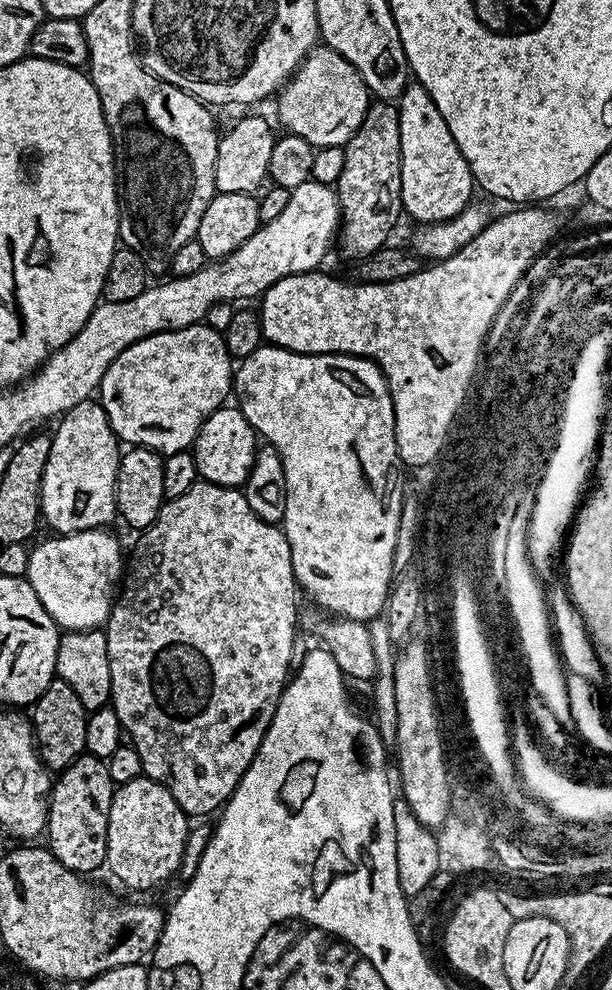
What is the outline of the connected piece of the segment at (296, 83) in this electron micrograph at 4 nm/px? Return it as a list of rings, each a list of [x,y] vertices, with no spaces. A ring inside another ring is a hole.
[[[317,46],[301,62],[296,73],[286,81],[275,97],[276,112],[287,131],[298,138],[306,138],[312,147],[343,148],[362,126],[370,103],[370,93],[364,79],[342,58],[342,54],[327,46]]]

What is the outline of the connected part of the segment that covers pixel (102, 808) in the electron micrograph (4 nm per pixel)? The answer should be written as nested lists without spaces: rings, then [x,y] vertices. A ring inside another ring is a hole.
[[[87,754],[79,756],[71,766],[63,769],[55,777],[48,801],[48,822],[46,825],[48,841],[46,844],[51,849],[54,858],[58,858],[58,861],[62,862],[63,866],[69,868],[70,871],[87,874],[86,872],[92,872],[95,868],[103,869],[105,867],[108,859],[106,830],[110,818],[110,802],[113,791],[114,785],[108,773],[107,763],[99,760],[97,756]]]

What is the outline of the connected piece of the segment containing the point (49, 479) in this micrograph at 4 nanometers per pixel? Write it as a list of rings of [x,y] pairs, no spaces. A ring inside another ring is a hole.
[[[89,398],[60,416],[58,423],[42,474],[40,514],[43,523],[48,523],[56,534],[103,529],[118,516],[116,479],[122,455],[110,418],[106,418],[106,410],[99,402]]]

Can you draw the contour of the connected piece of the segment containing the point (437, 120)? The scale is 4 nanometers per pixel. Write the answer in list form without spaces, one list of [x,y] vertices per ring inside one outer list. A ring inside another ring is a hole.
[[[412,82],[401,94],[398,107],[400,131],[400,161],[402,162],[402,206],[412,215],[417,225],[440,224],[452,220],[473,203],[474,181],[472,171],[446,126],[446,118],[438,114],[438,106],[420,84]]]

